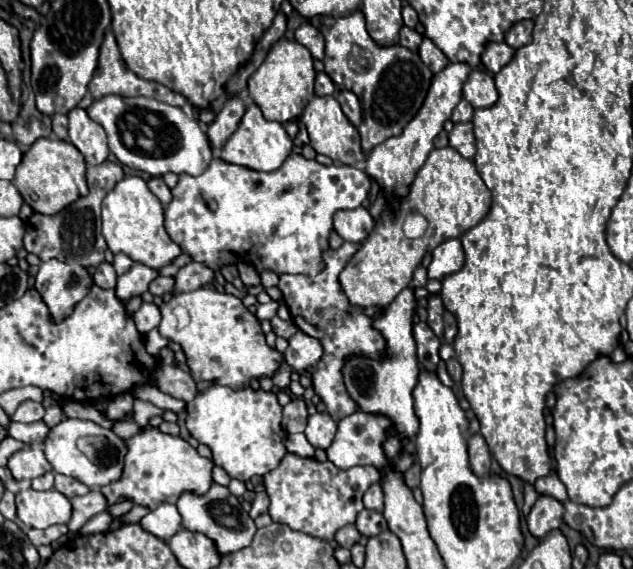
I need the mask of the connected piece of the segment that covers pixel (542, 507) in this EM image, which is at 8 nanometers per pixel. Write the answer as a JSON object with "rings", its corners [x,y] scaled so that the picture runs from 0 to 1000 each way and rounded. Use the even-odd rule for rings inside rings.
{"rings":[[[850,872],[847,886],[840,889],[840,900],[834,907],[834,931],[844,946],[856,949],[869,931],[878,931],[888,917],[891,889],[869,875],[869,872]]]}

